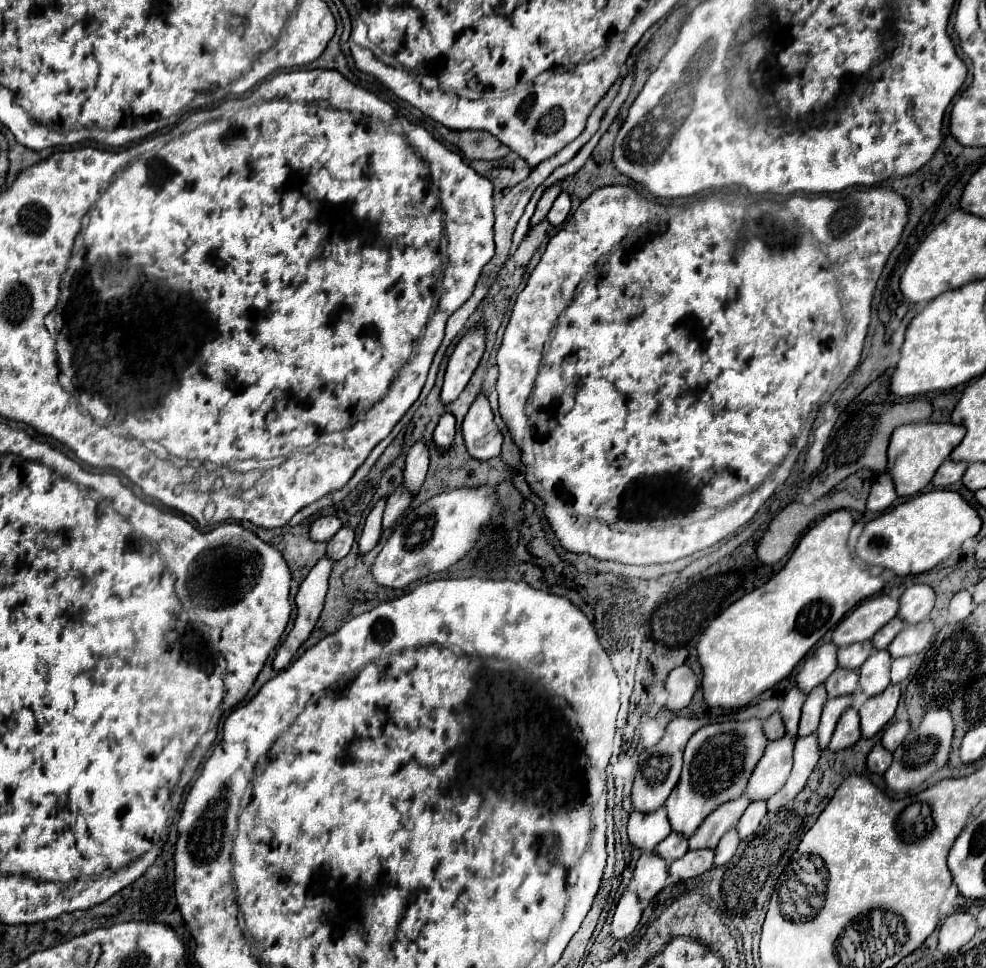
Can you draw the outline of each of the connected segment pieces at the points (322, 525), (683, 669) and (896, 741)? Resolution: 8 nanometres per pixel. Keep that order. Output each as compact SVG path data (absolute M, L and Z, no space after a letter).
M321 516L311 524L309 536L315 542L327 542L329 538L333 538L337 534L337 530L341 528L341 520L337 516Z
M679 666L669 672L665 680L665 690L669 692L667 710L681 712L685 706L689 706L695 690L697 690L697 678L689 666Z
M893 722L893 724L889 724L889 728L883 732L881 744L883 744L889 752L893 752L893 750L903 742L903 738L907 736L907 732L909 732L909 722Z

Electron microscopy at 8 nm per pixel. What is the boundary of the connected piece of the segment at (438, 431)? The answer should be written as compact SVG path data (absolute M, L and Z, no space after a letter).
M447 412L439 418L439 424L433 432L433 442L441 450L447 450L453 444L453 436L455 436L455 416L451 412Z

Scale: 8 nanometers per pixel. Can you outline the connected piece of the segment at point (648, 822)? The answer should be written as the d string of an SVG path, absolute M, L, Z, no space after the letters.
M663 808L655 810L653 814L631 812L627 822L627 832L629 832L629 842L635 848L655 850L657 844L671 834L671 824Z

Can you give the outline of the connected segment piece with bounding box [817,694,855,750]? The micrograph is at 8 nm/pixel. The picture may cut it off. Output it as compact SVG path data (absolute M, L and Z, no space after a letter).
M847 694L845 698L831 698L831 700L827 700L827 704L823 708L823 714L821 714L821 724L817 728L821 750L825 750L829 746L829 740L831 740L831 734L833 734L833 730L837 726L837 720L853 704L853 700L855 700L855 694Z

